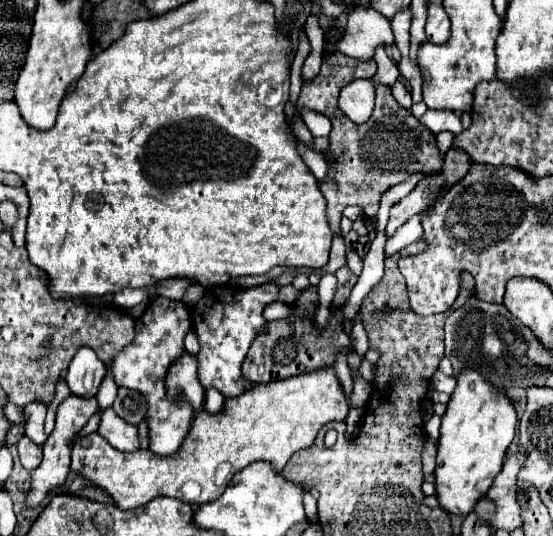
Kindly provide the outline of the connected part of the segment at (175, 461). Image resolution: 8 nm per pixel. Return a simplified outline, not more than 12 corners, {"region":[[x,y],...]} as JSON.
{"region":[[331,371],[253,385],[199,413],[171,457],[99,433],[71,471],[123,511],[201,505],[255,461],[277,473],[345,421]]}

